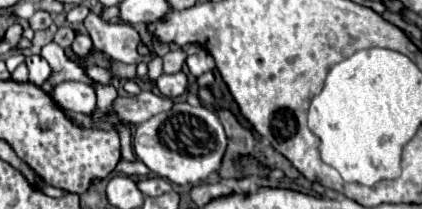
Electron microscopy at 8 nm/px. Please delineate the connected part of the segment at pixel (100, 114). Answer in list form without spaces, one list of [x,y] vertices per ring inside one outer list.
[[[94,83],[96,85],[96,95],[97,95],[97,104],[94,113],[90,113],[88,117],[92,121],[106,121],[106,123],[122,123],[118,119],[118,115],[114,113],[114,101],[118,97],[116,93],[116,87],[112,85],[100,85],[100,83]]]

